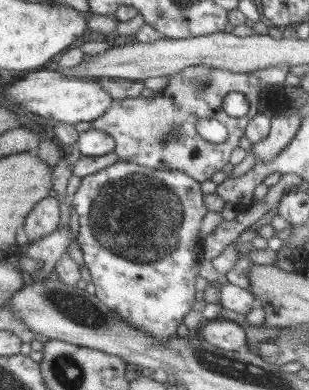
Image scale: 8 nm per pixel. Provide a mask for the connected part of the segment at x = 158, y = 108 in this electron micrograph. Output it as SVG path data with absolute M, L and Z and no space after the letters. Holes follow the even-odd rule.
M189 66L170 75L167 85L158 97L126 97L113 99L112 106L90 122L92 129L98 129L114 139L114 154L118 161L139 164L156 171L179 171L198 183L211 178L228 162L233 148L243 135L247 122L258 108L258 92L269 85L282 85L288 66L271 66L248 74L230 72L206 66ZM197 78L207 80L203 87L197 85ZM228 92L240 92L249 102L249 109L242 118L230 117L220 104ZM201 118L212 118L227 128L224 142L213 143L200 138L197 122Z

